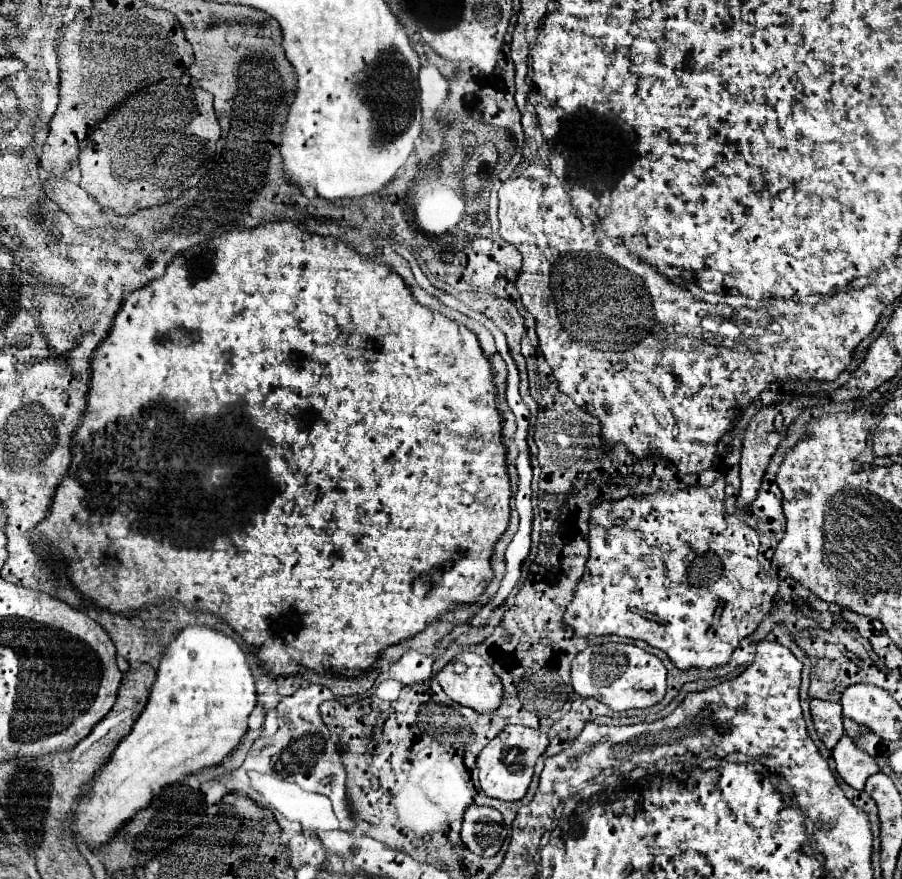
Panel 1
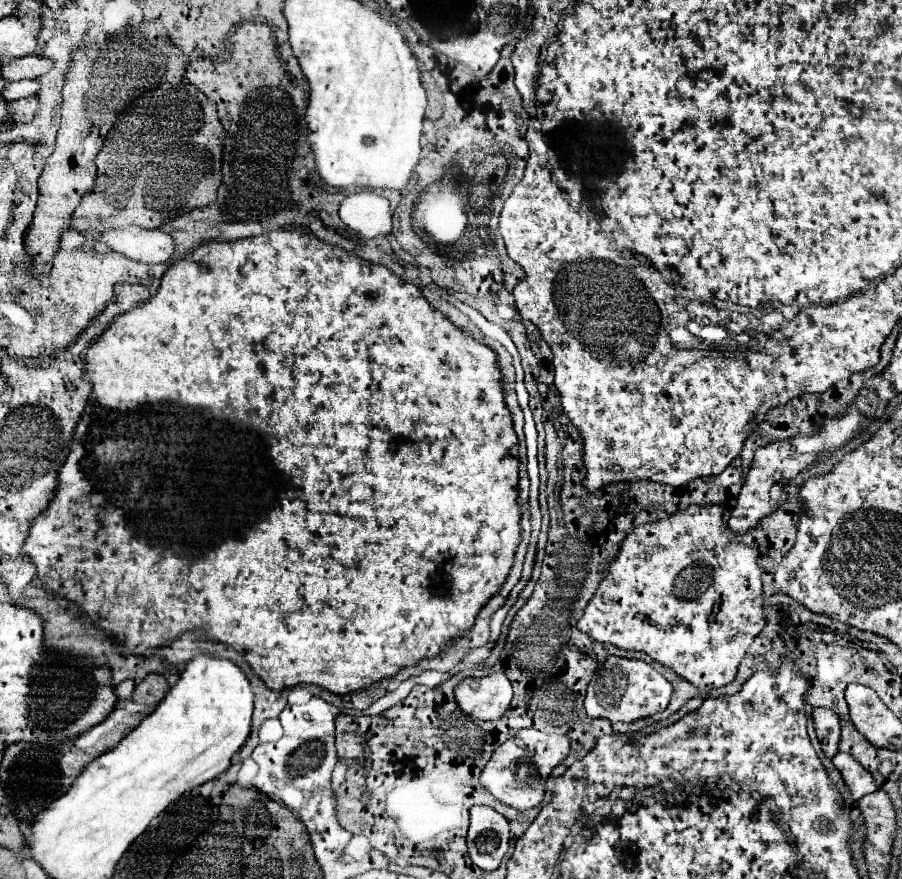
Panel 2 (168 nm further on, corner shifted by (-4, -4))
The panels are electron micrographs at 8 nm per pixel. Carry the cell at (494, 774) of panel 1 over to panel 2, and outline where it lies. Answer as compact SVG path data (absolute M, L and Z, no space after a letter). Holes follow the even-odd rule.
M520 729L514 737L504 741L492 761L484 767L480 775L482 785L504 805L514 807L516 811L526 811L542 803L546 793L546 779L552 769L558 767L570 753L570 739L566 735L546 735L536 729Z

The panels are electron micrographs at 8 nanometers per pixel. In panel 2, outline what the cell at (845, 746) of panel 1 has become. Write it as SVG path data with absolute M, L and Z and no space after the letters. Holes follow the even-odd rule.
M836 753L836 757L832 759L834 767L840 771L846 787L850 789L850 795L854 801L858 801L860 797L874 793L878 787L872 779L872 775L848 753Z

